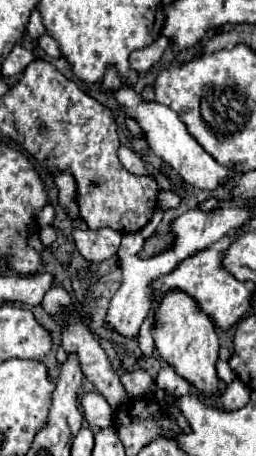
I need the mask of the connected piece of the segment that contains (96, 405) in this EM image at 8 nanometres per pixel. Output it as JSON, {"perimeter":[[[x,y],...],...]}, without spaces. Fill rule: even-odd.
{"perimeter":[[[84,393],[80,397],[80,407],[92,429],[110,427],[114,421],[114,411],[100,393]]]}

